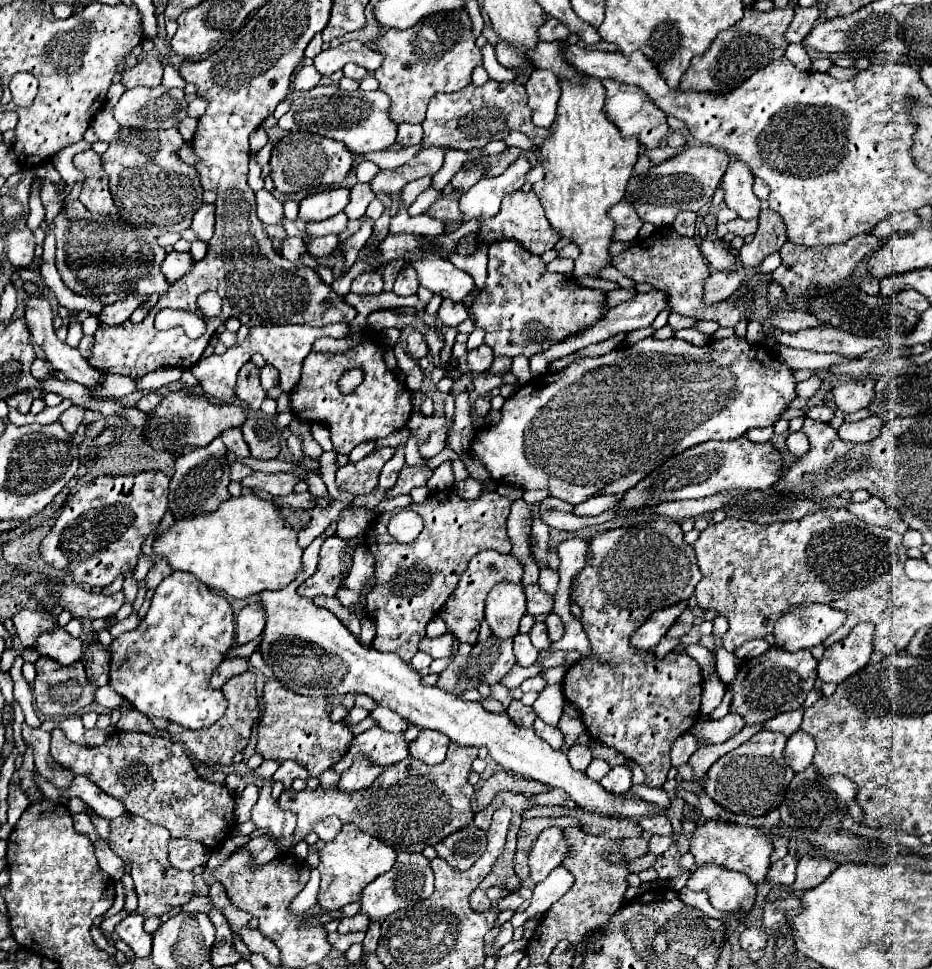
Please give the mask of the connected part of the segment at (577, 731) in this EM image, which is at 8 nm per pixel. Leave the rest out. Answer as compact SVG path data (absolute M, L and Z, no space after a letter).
M562 716L560 720L560 726L558 726L562 732L564 732L564 742L568 746L574 746L574 740L584 732L584 724L578 716Z

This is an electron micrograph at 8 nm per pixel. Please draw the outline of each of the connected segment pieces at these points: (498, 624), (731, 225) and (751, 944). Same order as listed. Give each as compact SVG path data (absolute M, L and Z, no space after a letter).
M498 582L486 598L486 620L496 638L518 634L520 618L526 614L526 594L522 584Z
M734 218L726 224L718 224L718 238L722 240L728 232L732 232L734 236L748 236L748 234L754 234L758 228L758 218L752 218L752 220L744 220L744 218Z
M746 928L740 934L740 946L748 952L766 948L766 944L768 944L768 934L762 928Z

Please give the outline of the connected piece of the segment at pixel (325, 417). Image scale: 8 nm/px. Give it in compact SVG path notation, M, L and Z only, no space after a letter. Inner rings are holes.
M372 330L366 332L368 340L346 354L310 352L302 366L302 378L290 394L294 416L304 422L324 422L332 434L332 444L338 454L350 454L360 442L378 440L398 428L404 428L412 414L412 392L386 368L380 352L380 334ZM350 368L364 370L364 382L352 394L342 394L336 382Z

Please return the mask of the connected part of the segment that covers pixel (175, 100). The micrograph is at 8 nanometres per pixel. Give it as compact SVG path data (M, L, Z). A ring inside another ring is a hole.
M132 88L126 90L116 108L114 118L120 126L132 128L174 128L186 116L186 100L180 88Z

